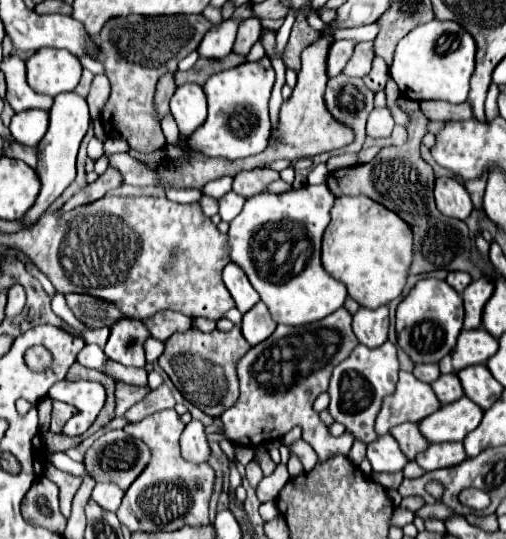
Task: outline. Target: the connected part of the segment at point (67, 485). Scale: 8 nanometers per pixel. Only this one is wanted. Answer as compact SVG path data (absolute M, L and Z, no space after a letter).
M49 466L45 470L45 476L55 482L59 486L59 500L61 500L61 512L65 518L69 518L69 512L71 512L71 502L73 502L73 496L77 494L79 486L81 486L81 478L77 476L71 476L63 470L57 470L53 466Z

